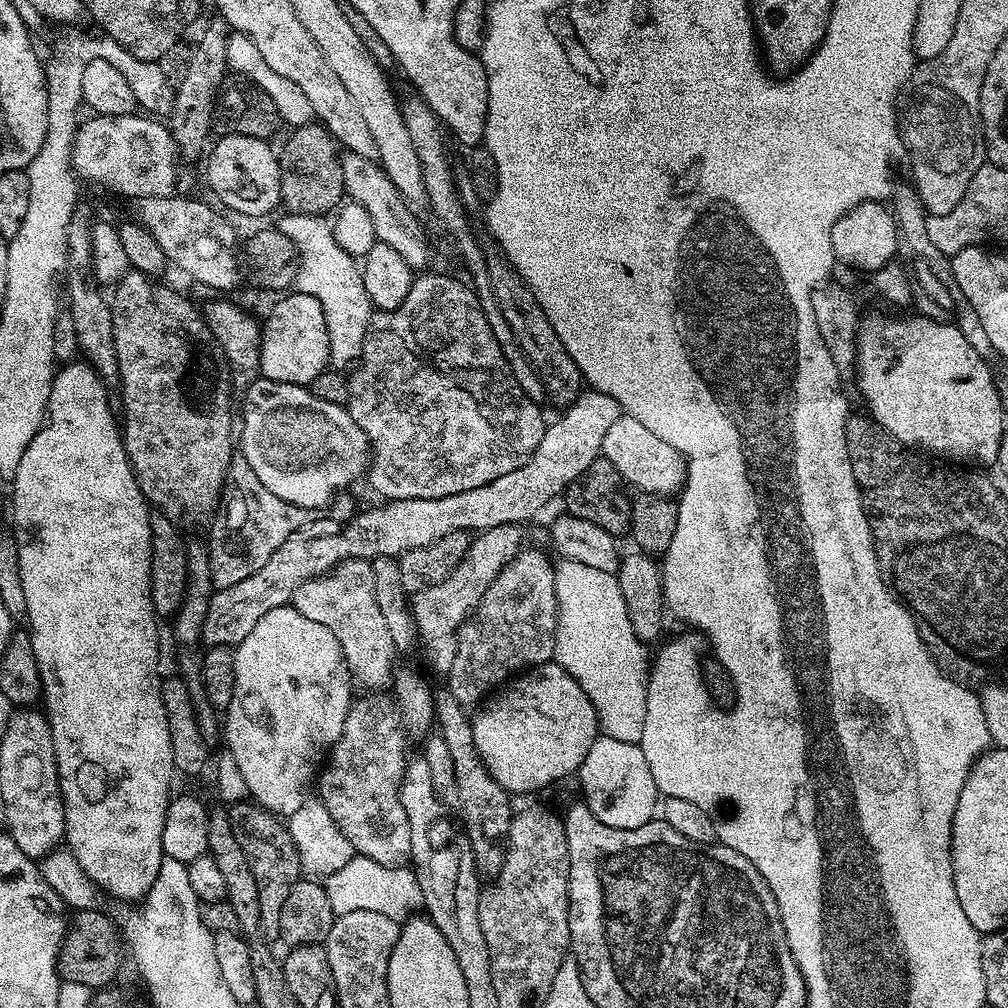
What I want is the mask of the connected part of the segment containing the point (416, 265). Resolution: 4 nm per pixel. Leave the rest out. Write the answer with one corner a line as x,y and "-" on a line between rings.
345,151
339,157
342,178
344,179
344,194
351,203
362,206
370,214
370,223
374,225
377,241
390,250
395,250
399,257
414,270
424,270
428,264
428,238
423,228
416,221
413,209
404,195
397,190
394,182
385,175
383,168
375,159
362,154

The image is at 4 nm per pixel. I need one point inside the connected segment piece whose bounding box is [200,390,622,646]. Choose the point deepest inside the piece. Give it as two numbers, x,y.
574,440

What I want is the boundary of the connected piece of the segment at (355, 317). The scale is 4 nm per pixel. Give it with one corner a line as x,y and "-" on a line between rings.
284,214
278,221
278,227
290,242
294,242
296,254
300,257
300,265
296,267
295,291
308,294
322,306
322,314
326,316
326,334
330,338
330,354
328,355
329,365
336,370
347,369
347,364
355,365
359,361
364,349
364,339
368,324
372,320
374,311
368,295
364,293
362,282
362,268
353,257
347,256
344,251
334,242
334,230
332,220
327,215
310,216
308,214

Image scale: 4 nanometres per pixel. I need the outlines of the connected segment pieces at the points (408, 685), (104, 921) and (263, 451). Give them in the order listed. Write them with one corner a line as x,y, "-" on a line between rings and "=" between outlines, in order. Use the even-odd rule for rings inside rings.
397,671
397,672
396,672
396,673
395,673
395,676
394,676
394,679
393,679
393,681
392,681
392,683
391,683
391,685
390,685
390,688
391,688
391,691
393,691
393,690
394,690
394,691
396,691
396,704
397,704
397,705
396,705
396,704
395,704
395,702
394,702
394,701
392,701
392,700
387,700
387,698
386,698
386,697
384,697
384,694
368,694
368,695
365,695
365,696
368,696
368,697
366,697
366,698
365,698
365,700
360,700
360,699
357,699
357,700
356,700
356,701
355,701
355,703
353,703
353,705
352,705
352,708
351,708
351,709
350,709
350,710
349,710
349,711
348,711
348,713
347,713
347,714
346,714
346,726
342,726
342,734
341,734
341,735
340,735
340,737
339,737
339,738
338,738
338,742
337,742
337,743
336,743
336,745
335,745
335,746
334,746
334,747
333,747
333,748
332,748
332,750
331,750
331,753
330,753
330,755
329,755
329,756
328,756
328,757
327,757
327,760
326,760
326,763
325,763
325,764
324,764
324,765
323,765
323,767
321,767
321,769
320,769
320,771
319,771
319,773
318,773
318,788
319,788
319,784
320,784
320,792
318,792
318,798
319,798
319,800
321,800
321,801
322,801
322,803
323,803
323,804
324,804
324,805
325,805
325,806
326,806
326,810
328,810
328,811
329,811
329,812
330,812
330,818
334,818
334,822
335,822
335,823
336,823
336,825
337,825
337,826
339,826
339,827
340,827
340,829
341,829
341,830
342,830
342,834
346,834
346,838
348,838
348,839
349,839
349,840
350,840
350,842
351,842
351,843
352,843
352,851
353,851
353,853
356,853
356,854
359,854
359,855
362,855
362,856
365,856
365,857
366,857
366,858
370,858
370,859
371,859
371,860
373,860
373,861
374,861
374,862
378,862
378,863
379,863
379,864
381,864
381,865
382,865
382,866
390,866
390,867
391,867
391,868
398,868
398,867
401,867
401,865
403,865
403,864
404,864
404,863
405,863
405,861
407,861
407,860
408,860
408,859
409,859
409,857
411,857
411,855
412,855
412,851
411,851
411,850
410,850
410,822
406,822
406,810
402,810
402,802
401,802
401,801
400,801
400,784
401,784
401,783
402,783
402,782
403,782
403,780
404,780
404,770
405,770
405,767
406,767
406,755
405,755
405,756
404,756
404,747
406,747
406,746
407,746
407,744
408,744
408,740
407,740
407,738
406,738
406,737
404,737
404,728
405,728
405,730
406,730
406,731
408,731
408,732
409,732
409,734
410,734
410,735
412,735
412,736
420,736
420,735
422,735
422,736
421,736
421,737
423,737
423,736
424,736
424,735
425,735
425,733
427,733
427,732
428,732
428,731
429,731
429,729
428,729
428,730
427,730
427,728
428,728
428,727
430,727
430,726
431,726
431,727
433,727
433,724
434,724
434,692
433,692
433,689
431,689
431,690
430,690
430,689
428,689
428,684
427,684
427,682
426,682
426,681
424,681
424,680
423,680
423,678
422,678
422,677
420,677
420,676
419,676
419,674
418,674
418,673
416,673
416,672
400,672
400,671
-
399,707
400,707
400,708
401,708
401,710
402,710
402,711
404,711
404,728
403,728
403,726
402,726
402,725
400,725
400,708
399,708
=
82,908
71,917
70,927
64,934
64,941
60,947
58,962
56,963
61,981
79,982
82,986
99,990
109,987
115,981
112,979
119,974
120,963
123,962
124,958
126,960
126,948
122,943
122,932
121,929
120,932
116,929
115,922
106,913
100,911
96,908
=
257,378
253,384
243,389
244,421
238,424
238,448
242,458
250,462
250,470
258,474
258,482
270,490
270,494
278,494
282,502
293,509
324,508
336,492
348,488
356,479
365,475
370,463
368,441
360,432
360,427
348,413
347,407
334,402
322,402
303,384
287,384

